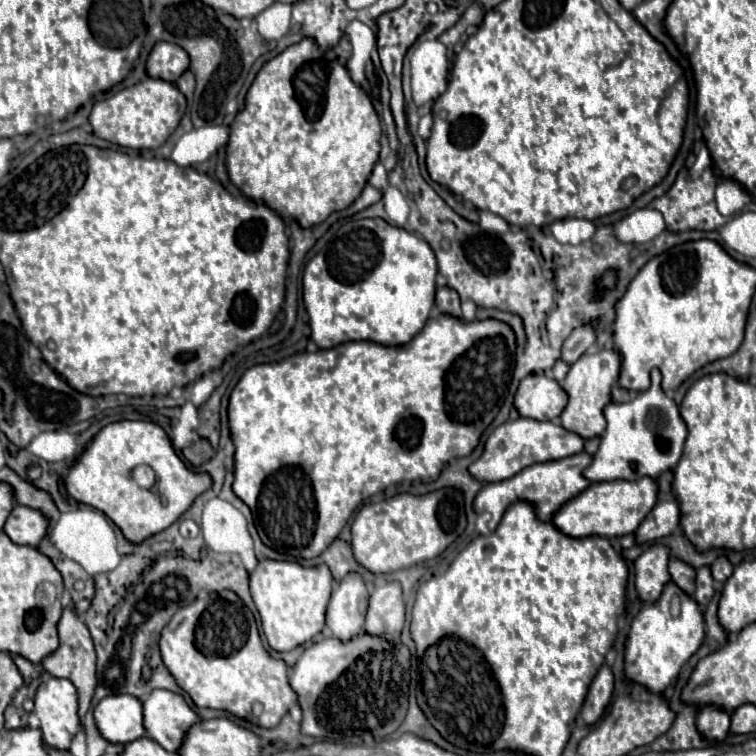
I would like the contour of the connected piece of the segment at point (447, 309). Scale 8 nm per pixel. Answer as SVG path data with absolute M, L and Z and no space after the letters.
M439 288L437 290L437 298L435 298L435 306L441 314L453 316L453 318L461 318L461 302L459 302L459 294L451 288Z

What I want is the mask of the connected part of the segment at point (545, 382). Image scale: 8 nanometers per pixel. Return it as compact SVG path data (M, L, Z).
M531 374L521 380L513 404L519 416L545 422L559 418L567 404L567 396L553 378L545 374Z

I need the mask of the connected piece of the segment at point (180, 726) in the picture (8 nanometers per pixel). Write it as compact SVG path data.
M153 690L141 706L147 736L169 752L175 752L185 732L199 722L199 716L189 708L185 698L169 690Z

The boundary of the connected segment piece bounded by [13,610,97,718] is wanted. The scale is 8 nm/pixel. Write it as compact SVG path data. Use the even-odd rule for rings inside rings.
M65 610L61 620L59 620L59 648L49 654L41 666L33 666L29 664L27 660L23 660L21 656L13 656L13 662L17 670L21 672L21 676L25 680L35 678L41 672L49 672L53 676L59 676L59 678L67 678L73 682L73 686L77 688L77 694L79 694L79 718L85 716L85 712L89 710L89 704L91 704L91 698L93 698L93 690L95 690L95 684L97 684L97 678L95 678L95 650L93 650L93 642L91 642L91 636L87 632L87 626L81 622L81 618L73 612L73 610Z

